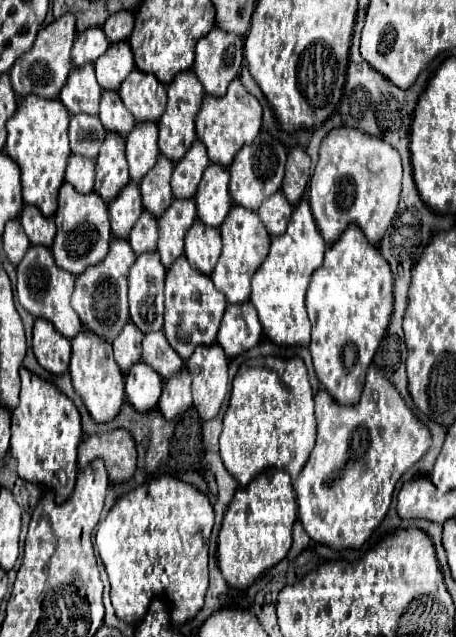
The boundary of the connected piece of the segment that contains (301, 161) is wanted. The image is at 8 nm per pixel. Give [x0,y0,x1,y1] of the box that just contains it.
[283,145,311,205]

